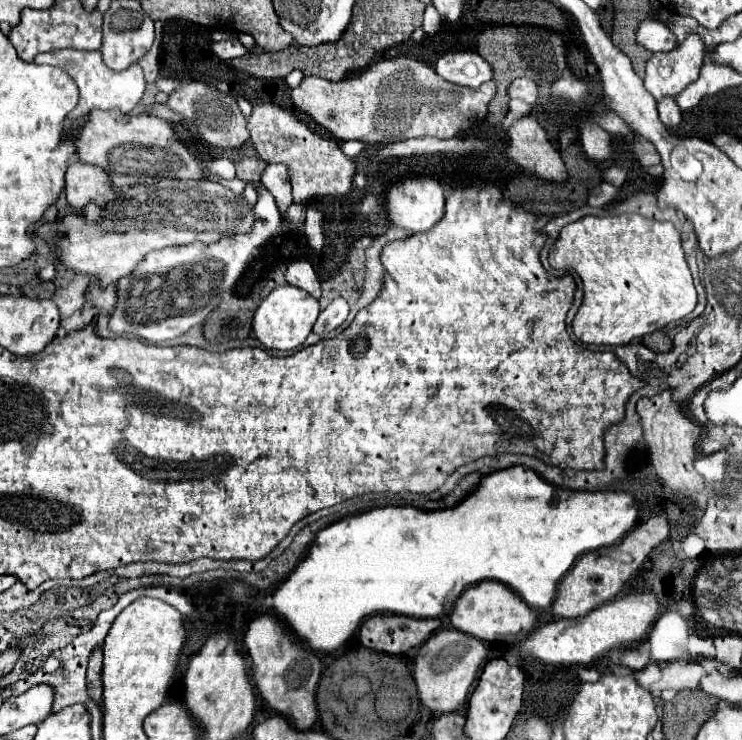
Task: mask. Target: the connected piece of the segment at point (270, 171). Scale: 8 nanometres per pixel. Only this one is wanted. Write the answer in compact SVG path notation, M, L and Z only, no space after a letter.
M269 164L261 176L261 184L275 196L277 208L281 216L285 216L287 208L291 206L291 186L289 186L289 174L285 166Z

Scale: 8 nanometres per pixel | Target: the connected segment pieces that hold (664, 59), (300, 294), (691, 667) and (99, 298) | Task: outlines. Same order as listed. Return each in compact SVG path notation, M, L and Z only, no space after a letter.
M697 34L687 36L687 40L673 52L657 52L647 60L645 88L655 100L677 96L699 76L699 68L705 60L705 48Z
M289 284L277 286L267 298L261 300L259 308L255 310L253 336L269 350L295 350L311 334L319 312L319 302L313 296L305 294L305 290Z
M701 660L661 663L657 666L661 668L661 682L653 684L649 690L654 698L663 702L671 702L683 690L701 690L701 678L709 672L707 664Z
M91 282L85 292L85 300L93 302L93 308L97 308L99 314L111 314L115 306L115 286L101 288L95 282Z

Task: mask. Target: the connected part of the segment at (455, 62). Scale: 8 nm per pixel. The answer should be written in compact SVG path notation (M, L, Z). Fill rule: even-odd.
M447 52L435 62L435 72L447 82L477 88L493 80L493 68L477 52Z

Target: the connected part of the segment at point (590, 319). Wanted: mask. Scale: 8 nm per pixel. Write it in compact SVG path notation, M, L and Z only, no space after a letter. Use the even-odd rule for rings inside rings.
M619 214L605 218L585 216L563 226L559 238L549 250L549 262L555 270L575 272L583 280L585 296L581 310L573 320L573 334L583 344L623 346L685 318L697 306L697 292L683 256L681 236L671 222L649 220L639 214Z

